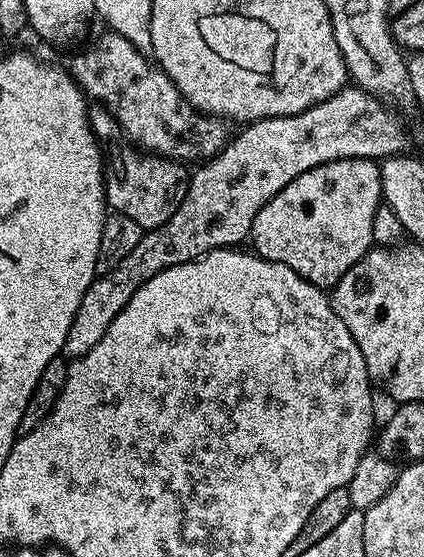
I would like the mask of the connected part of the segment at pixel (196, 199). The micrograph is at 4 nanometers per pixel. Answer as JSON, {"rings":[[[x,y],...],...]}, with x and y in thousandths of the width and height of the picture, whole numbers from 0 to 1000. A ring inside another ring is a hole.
{"rings":[[[825,151],[802,165],[792,165],[774,180],[745,187],[705,205],[670,208],[667,212],[625,212],[611,219],[594,219],[568,228],[561,242],[545,246],[526,266],[502,284],[479,289],[465,300],[467,307],[448,312],[448,329],[439,339],[434,359],[425,373],[382,406],[337,418],[330,438],[274,474],[274,481],[252,492],[231,492],[222,508],[198,524],[198,539],[189,539],[189,553],[179,553],[179,567],[170,575],[170,589],[160,589],[160,603],[146,619],[146,636],[172,646],[217,632],[226,618],[236,618],[236,603],[255,596],[255,582],[274,575],[274,567],[311,539],[311,531],[358,496],[377,487],[406,481],[415,474],[455,470],[474,463],[493,449],[517,445],[552,445],[561,434],[580,434],[590,425],[590,411],[604,395],[604,381],[651,352],[651,345],[667,341],[682,327],[698,323],[717,309],[745,302],[755,294],[774,294],[783,287],[804,284],[868,284],[899,287],[950,275],[958,262],[958,226],[936,205],[936,196],[922,194],[903,178],[884,176],[866,162],[847,162]]]}

